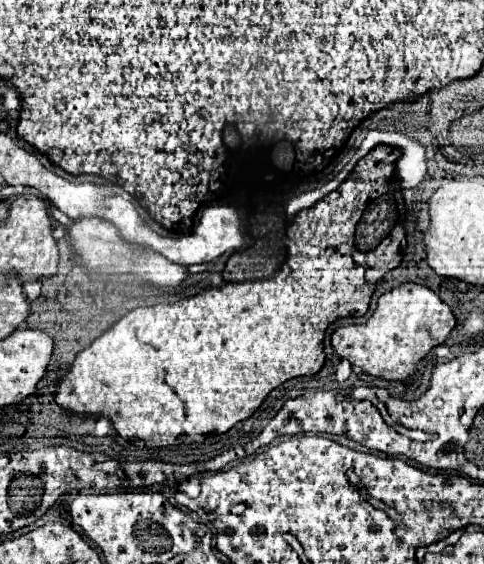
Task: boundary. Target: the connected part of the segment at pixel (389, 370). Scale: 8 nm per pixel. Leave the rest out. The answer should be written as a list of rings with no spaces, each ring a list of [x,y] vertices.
[[[404,283],[378,301],[374,315],[362,325],[340,327],[332,335],[332,349],[364,373],[388,381],[408,383],[418,363],[438,345],[442,345],[456,325],[450,307],[428,287]]]

